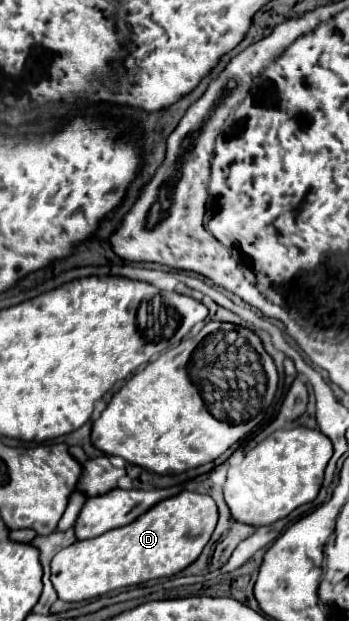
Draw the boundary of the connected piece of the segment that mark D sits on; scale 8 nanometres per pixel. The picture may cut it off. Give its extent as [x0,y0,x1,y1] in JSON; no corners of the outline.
[51,490,217,602]

